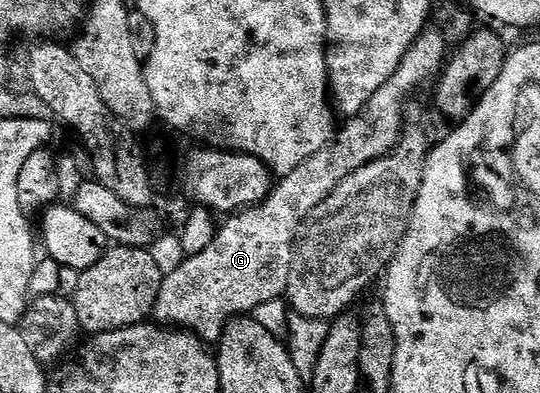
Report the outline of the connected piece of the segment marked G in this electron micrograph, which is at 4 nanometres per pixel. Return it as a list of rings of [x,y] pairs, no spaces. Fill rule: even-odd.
[[[424,34],[418,36],[413,47],[405,54],[405,58],[399,63],[399,68],[369,98],[366,108],[357,116],[350,117],[346,121],[347,125],[338,133],[334,133],[331,143],[326,144],[313,158],[309,158],[297,170],[293,170],[288,176],[282,177],[272,187],[271,193],[259,204],[254,204],[252,208],[245,208],[238,214],[231,214],[227,220],[218,225],[213,242],[201,250],[201,254],[193,254],[186,257],[176,266],[172,272],[168,271],[163,277],[163,285],[155,299],[153,316],[160,325],[174,326],[179,330],[194,330],[196,333],[211,332],[215,324],[222,325],[223,311],[232,312],[230,315],[235,318],[242,317],[244,314],[251,314],[257,306],[262,303],[273,302],[280,299],[287,290],[287,270],[289,267],[289,253],[297,239],[297,233],[303,227],[308,218],[315,216],[317,206],[333,194],[333,190],[349,174],[361,170],[369,162],[389,154],[397,146],[400,136],[403,135],[405,119],[403,120],[403,103],[411,96],[414,88],[419,88],[427,79],[438,77],[445,67],[445,61],[449,56],[447,44],[443,40],[438,40],[435,36]]]

